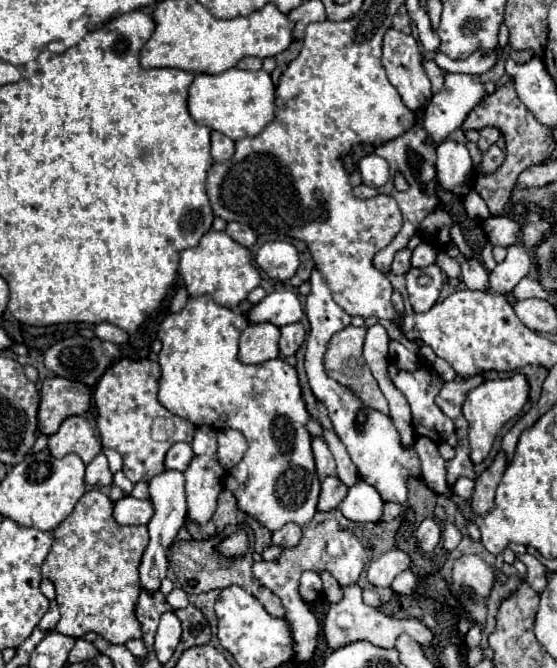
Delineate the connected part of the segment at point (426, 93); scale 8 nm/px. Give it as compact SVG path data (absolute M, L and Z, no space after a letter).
M390 28L384 36L384 44L382 44L382 66L388 72L388 80L390 84L398 90L398 94L402 96L402 102L416 112L416 108L424 108L428 104L428 100L432 100L432 90L430 90L430 80L426 76L424 70L424 56L422 50L418 48L418 42L414 40L414 36L408 36L400 30Z

